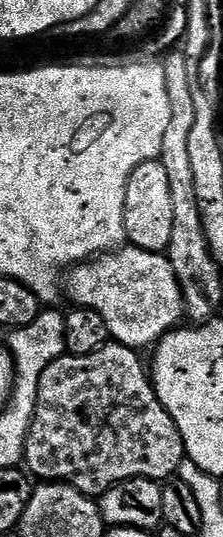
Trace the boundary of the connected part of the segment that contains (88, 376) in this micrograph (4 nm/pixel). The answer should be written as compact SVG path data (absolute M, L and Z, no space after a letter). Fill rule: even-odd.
M113 340L104 346L100 346L98 350L90 354L71 354L66 352L46 368L43 372L43 380L39 380L37 415L33 418L33 423L27 436L27 444L25 445L24 465L34 479L49 482L66 482L69 486L74 486L79 492L90 496L100 496L123 480L131 480L132 478L168 480L180 471L182 462L186 461L187 458L183 436L179 436L179 428L175 424L175 420L171 420L167 408L163 408L163 404L153 387L150 371L147 369L146 363L145 366L141 363L140 356L142 355L136 349L123 346Z

